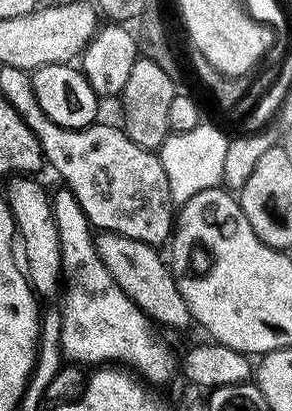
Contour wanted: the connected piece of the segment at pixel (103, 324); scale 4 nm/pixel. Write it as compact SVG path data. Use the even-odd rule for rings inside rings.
M66 185L60 186L60 191L51 195L51 208L61 241L61 279L65 284L61 295L61 299L64 299L61 306L61 349L64 360L95 363L91 365L122 365L138 373L148 384L169 382L171 374L177 371L177 355L171 352L170 345L163 340L164 332L155 320L123 292L121 285L113 281L113 273L105 269L95 251L92 225L85 217L77 197L73 197Z

